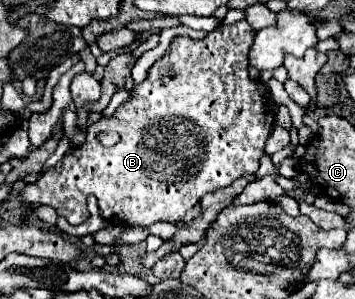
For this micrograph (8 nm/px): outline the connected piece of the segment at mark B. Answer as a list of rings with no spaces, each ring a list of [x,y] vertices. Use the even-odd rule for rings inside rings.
[[[246,19],[232,25],[222,25],[210,31],[204,39],[174,37],[166,55],[158,59],[144,83],[134,85],[132,101],[120,105],[112,117],[104,117],[88,127],[86,141],[76,149],[70,149],[64,159],[46,171],[36,183],[28,185],[20,199],[24,203],[52,205],[58,215],[66,217],[72,225],[84,223],[90,213],[86,207],[88,195],[98,199],[100,215],[106,221],[128,225],[152,225],[156,221],[180,221],[202,195],[228,187],[244,173],[256,173],[260,157],[264,155],[264,143],[274,129],[276,103],[272,101],[264,83],[248,77],[248,49],[254,41],[254,29]],[[116,131],[120,141],[114,147],[104,147],[98,141],[98,133]]]

